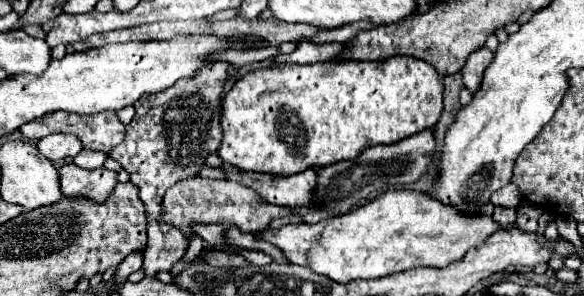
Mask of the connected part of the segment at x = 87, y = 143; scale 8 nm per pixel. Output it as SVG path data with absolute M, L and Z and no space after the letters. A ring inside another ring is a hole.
M57 111L57 113L49 113L45 117L41 117L39 121L31 121L25 123L21 129L21 135L25 139L43 139L45 135L51 133L73 133L83 141L85 149L91 151L101 151L101 153L109 153L113 147L117 147L123 137L125 137L125 125L119 121L117 113L95 113L95 115L77 115L77 113L65 113L65 111Z

